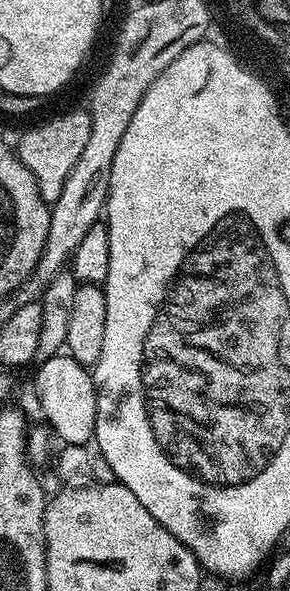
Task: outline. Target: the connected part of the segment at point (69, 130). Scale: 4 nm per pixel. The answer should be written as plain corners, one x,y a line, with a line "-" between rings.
89,111
66,112
63,116
54,116
35,128
30,128
16,143
18,157
28,166
32,178
36,178
36,186
40,190
40,198
44,202
53,205
56,198
64,190
64,182
68,182
68,174
72,166
80,158
84,145
88,142
88,134
92,134
92,122

